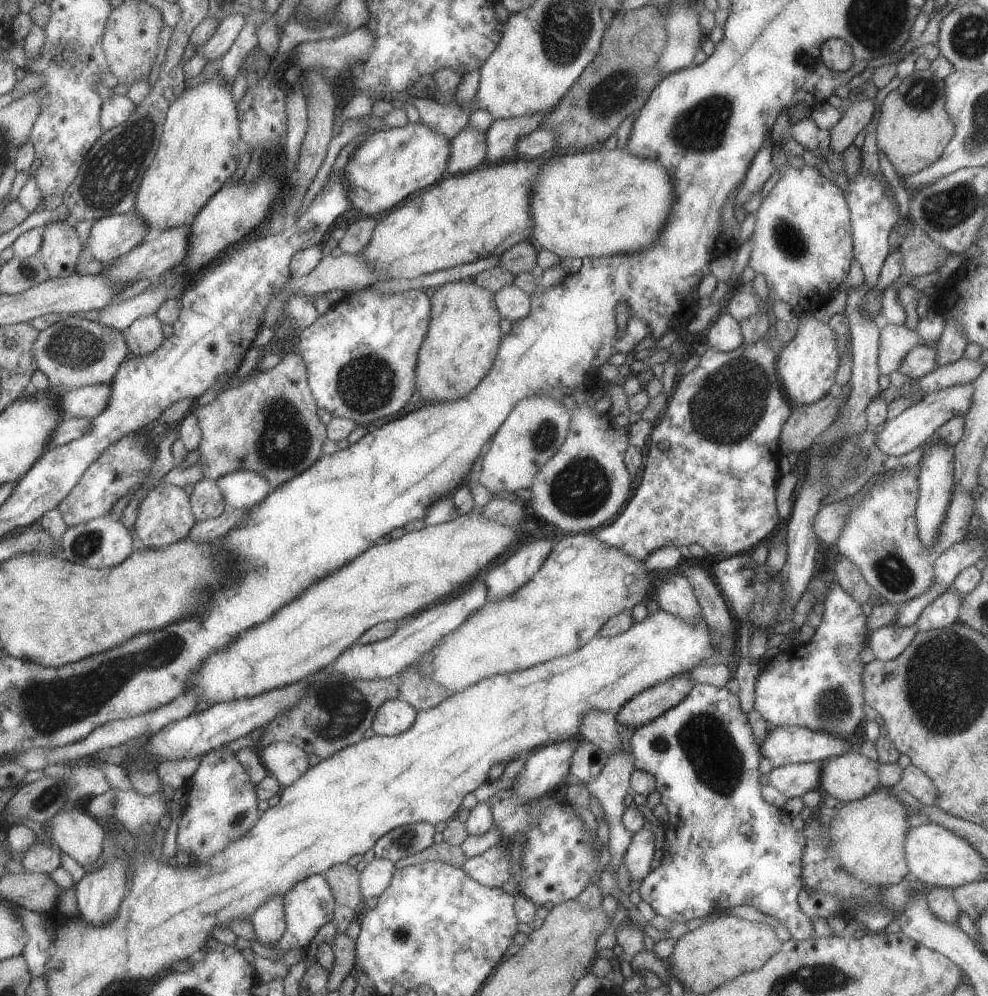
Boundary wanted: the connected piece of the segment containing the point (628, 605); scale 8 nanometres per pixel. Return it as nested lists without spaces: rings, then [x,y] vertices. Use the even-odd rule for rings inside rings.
[[[593,532],[586,534],[570,533],[561,538],[558,542],[554,542],[550,548],[549,554],[541,563],[539,570],[523,586],[520,586],[512,595],[506,596],[501,600],[486,601],[483,607],[473,612],[452,633],[442,637],[426,655],[423,655],[420,658],[420,662],[416,663],[415,666],[420,670],[420,673],[431,677],[436,683],[448,688],[452,693],[458,693],[465,687],[479,682],[482,678],[525,670],[526,668],[544,663],[545,661],[569,654],[579,647],[582,647],[588,640],[597,636],[597,631],[608,618],[622,613],[624,610],[631,611],[635,604],[639,604],[642,600],[645,600],[645,596],[649,594],[649,590],[654,586],[650,572],[647,571],[643,565],[644,561],[635,560],[634,558],[628,557],[622,550],[606,545],[593,535]]]

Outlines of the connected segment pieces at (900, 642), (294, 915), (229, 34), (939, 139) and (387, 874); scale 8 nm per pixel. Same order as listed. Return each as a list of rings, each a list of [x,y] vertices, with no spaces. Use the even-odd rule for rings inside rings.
[[[915,623],[883,625],[869,632],[866,646],[872,650],[875,659],[886,661],[901,654],[917,633]]]
[[[323,874],[308,876],[294,884],[293,888],[282,896],[282,903],[286,929],[273,947],[285,951],[293,948],[306,950],[317,930],[332,920],[333,908],[336,906],[332,890]]]
[[[241,13],[224,14],[212,37],[203,46],[198,47],[195,53],[198,52],[207,61],[219,58],[224,52],[227,52],[244,24],[245,17]]]
[[[914,70],[909,76],[899,80],[897,88],[886,90],[881,99],[880,116],[876,124],[876,148],[887,157],[897,176],[902,179],[915,174],[941,156],[954,133],[953,123],[945,112],[943,79],[938,79],[929,70]]]
[[[374,858],[368,862],[358,876],[363,900],[378,897],[387,888],[395,869],[394,863],[387,859]]]

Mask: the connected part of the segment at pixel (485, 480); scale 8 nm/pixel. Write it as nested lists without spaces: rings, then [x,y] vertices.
[[[547,397],[521,399],[504,418],[491,438],[491,445],[481,458],[477,479],[489,494],[530,488],[538,470],[557,452],[565,440],[570,413],[561,403]]]

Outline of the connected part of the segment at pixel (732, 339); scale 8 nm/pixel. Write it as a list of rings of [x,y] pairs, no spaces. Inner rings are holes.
[[[721,311],[704,329],[708,348],[717,351],[732,351],[743,343],[738,320],[729,313]]]

